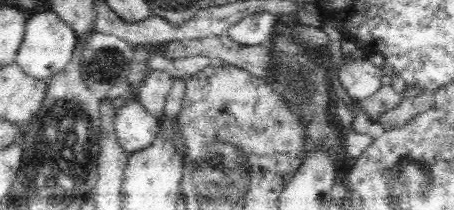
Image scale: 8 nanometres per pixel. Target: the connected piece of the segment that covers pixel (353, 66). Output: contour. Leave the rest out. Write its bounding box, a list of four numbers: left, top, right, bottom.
[338,58,382,101]

